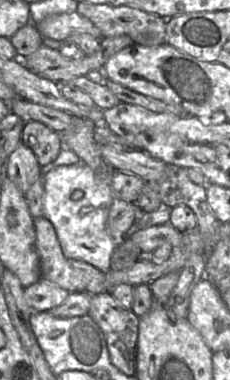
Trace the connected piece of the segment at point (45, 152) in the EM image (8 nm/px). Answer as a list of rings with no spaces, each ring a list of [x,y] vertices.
[[[37,121],[25,122],[21,143],[33,151],[42,168],[50,167],[65,147],[58,132]]]

